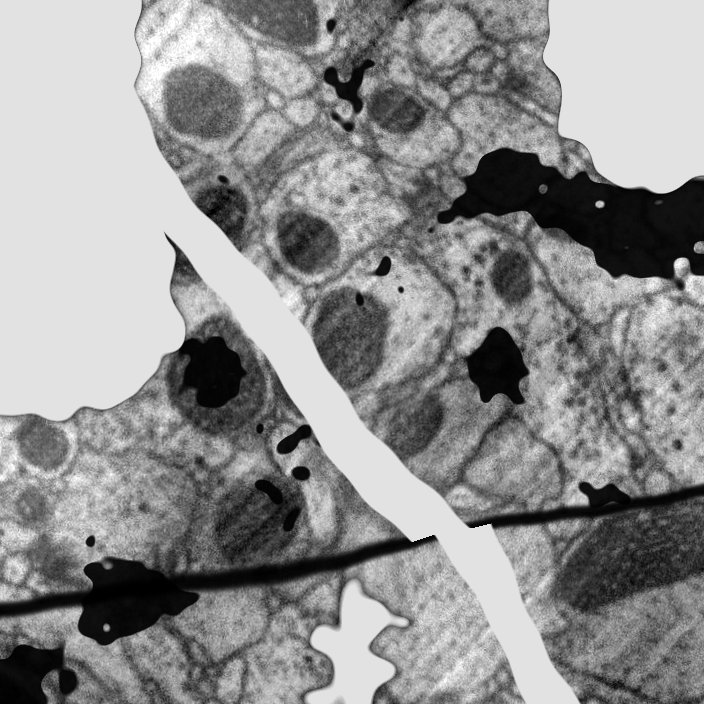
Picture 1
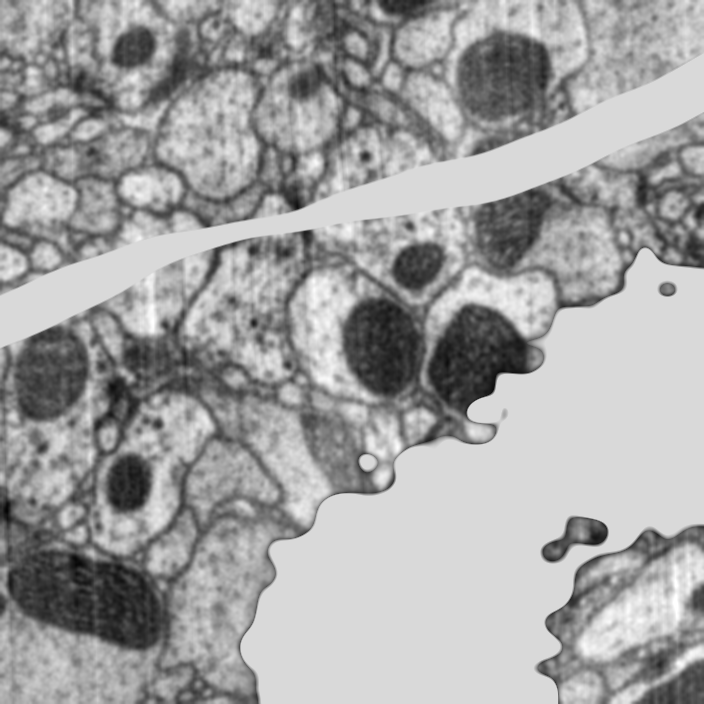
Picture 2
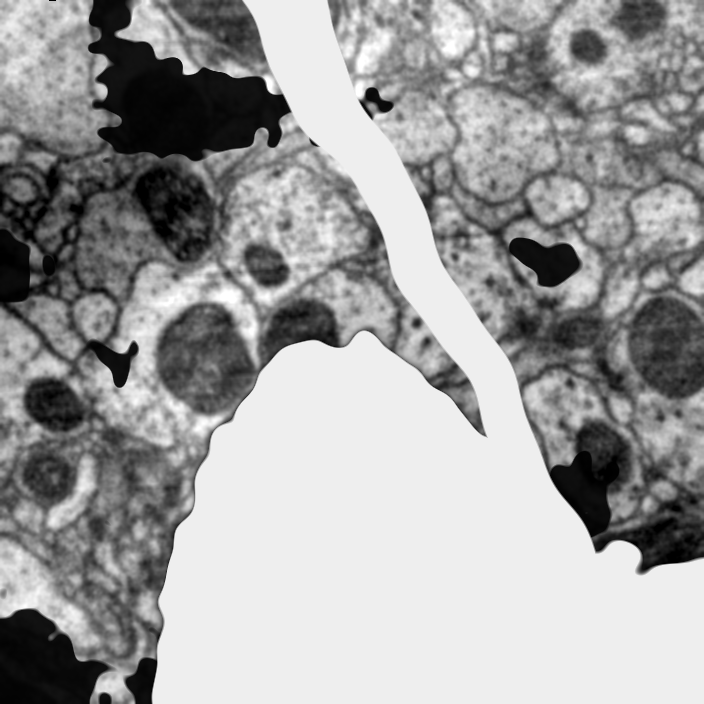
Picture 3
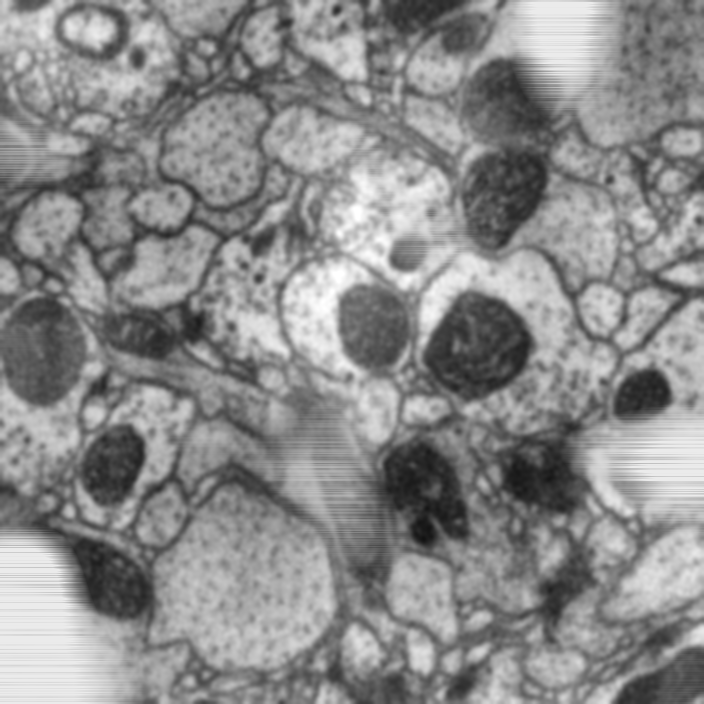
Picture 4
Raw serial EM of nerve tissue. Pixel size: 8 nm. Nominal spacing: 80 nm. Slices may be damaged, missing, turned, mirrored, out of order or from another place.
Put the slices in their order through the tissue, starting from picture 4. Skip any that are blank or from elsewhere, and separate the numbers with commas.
4, 3, 2, 1

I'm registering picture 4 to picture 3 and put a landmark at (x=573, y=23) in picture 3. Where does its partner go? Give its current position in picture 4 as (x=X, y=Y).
(x=151, y=34)

